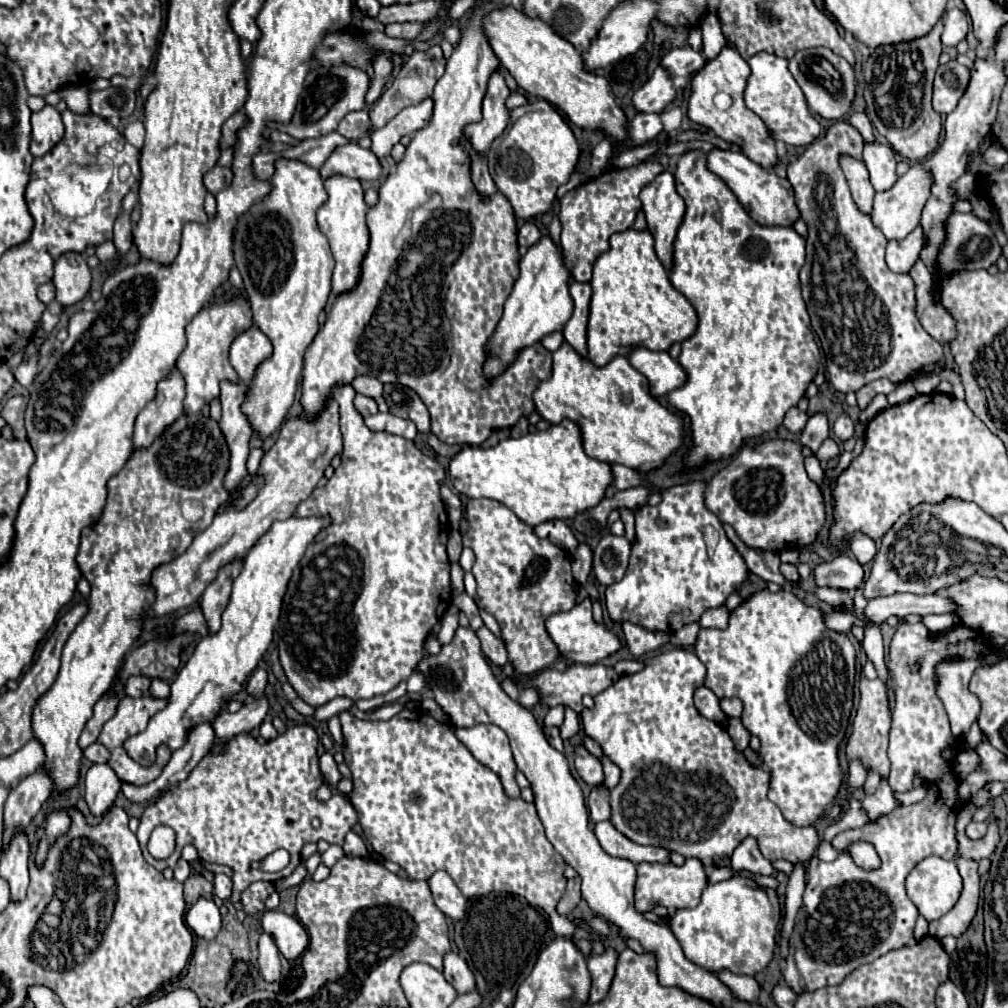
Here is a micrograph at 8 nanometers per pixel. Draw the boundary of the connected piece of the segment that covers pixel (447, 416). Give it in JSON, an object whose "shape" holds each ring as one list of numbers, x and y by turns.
{"shape":[[477,10,469,20,459,46,447,60,445,74,435,84,435,108,429,126,417,130,403,160,397,162,395,170,381,184,379,204,367,214,371,242,361,262,355,290,343,292,335,298,323,328,305,350,301,406,307,420,315,420,325,410,335,386,351,384,355,376,369,374,383,384,391,382,413,388,429,408,431,432,441,442,481,444,493,430,511,428,521,416,529,416,535,410,531,404,535,384,551,374,551,352,541,344,535,344,527,348,527,352,523,352,523,356,519,356,519,360,515,360,515,364,511,364,511,368,507,368,487,392,483,392,483,376,479,376,479,368,483,368,483,344,487,342,487,336,491,336,491,328,499,324,503,304,519,278,521,260,511,204,507,204,507,198,499,192,489,200,483,200,471,182,469,168,459,164,463,152,455,148,455,136,459,136,463,124,479,120,479,104,487,90,487,76,499,66,499,60,495,60,495,54,483,36,483,28,479,28,479,12,483,10]]}

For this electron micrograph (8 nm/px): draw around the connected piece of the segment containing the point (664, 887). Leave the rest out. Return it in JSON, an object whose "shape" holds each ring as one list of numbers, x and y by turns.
{"shape":[[687,860,685,866,675,864,637,864,637,886,635,886,635,908,639,912,653,910,657,904,665,908,695,908,699,896,707,886,707,876,699,860]]}

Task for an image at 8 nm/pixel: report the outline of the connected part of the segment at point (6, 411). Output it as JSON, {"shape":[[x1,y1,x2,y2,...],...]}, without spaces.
{"shape":[[11,396,1,410,1,416,11,426,15,440,27,440,27,432,25,432,25,424,23,424,27,402,29,402,29,398,25,398,25,396]]}

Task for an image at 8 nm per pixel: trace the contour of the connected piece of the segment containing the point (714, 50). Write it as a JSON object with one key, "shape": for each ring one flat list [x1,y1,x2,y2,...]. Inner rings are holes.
{"shape":[[709,12,703,18,701,30,703,30,703,52,711,60,711,58,715,58,721,52,723,46,727,46,727,40,725,40,725,36,721,32,721,24,719,24,717,14]]}

